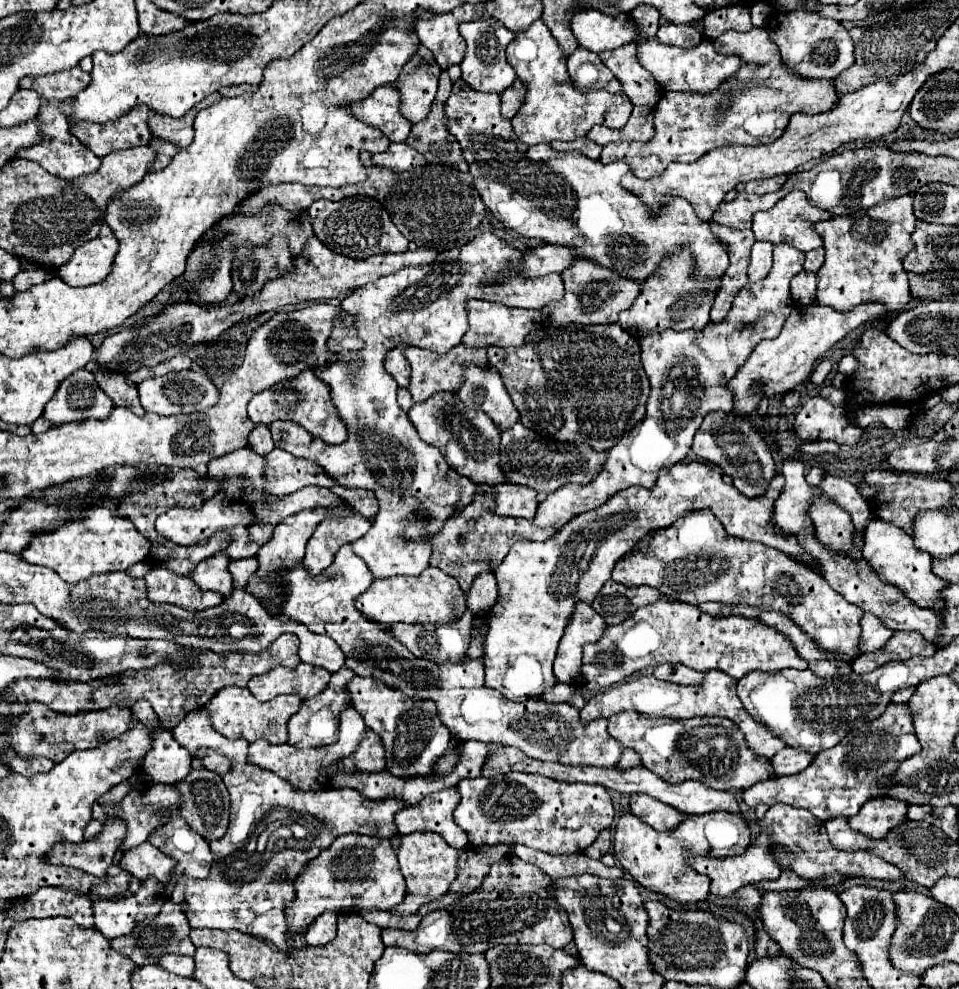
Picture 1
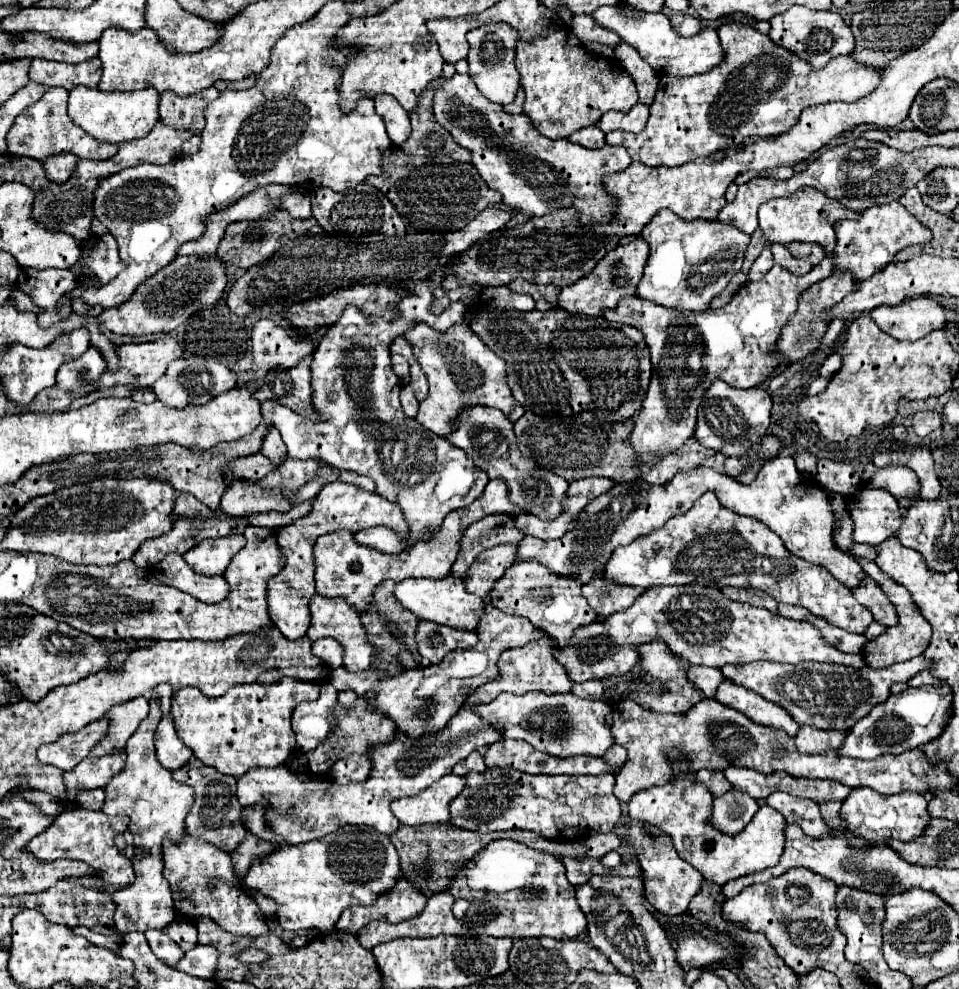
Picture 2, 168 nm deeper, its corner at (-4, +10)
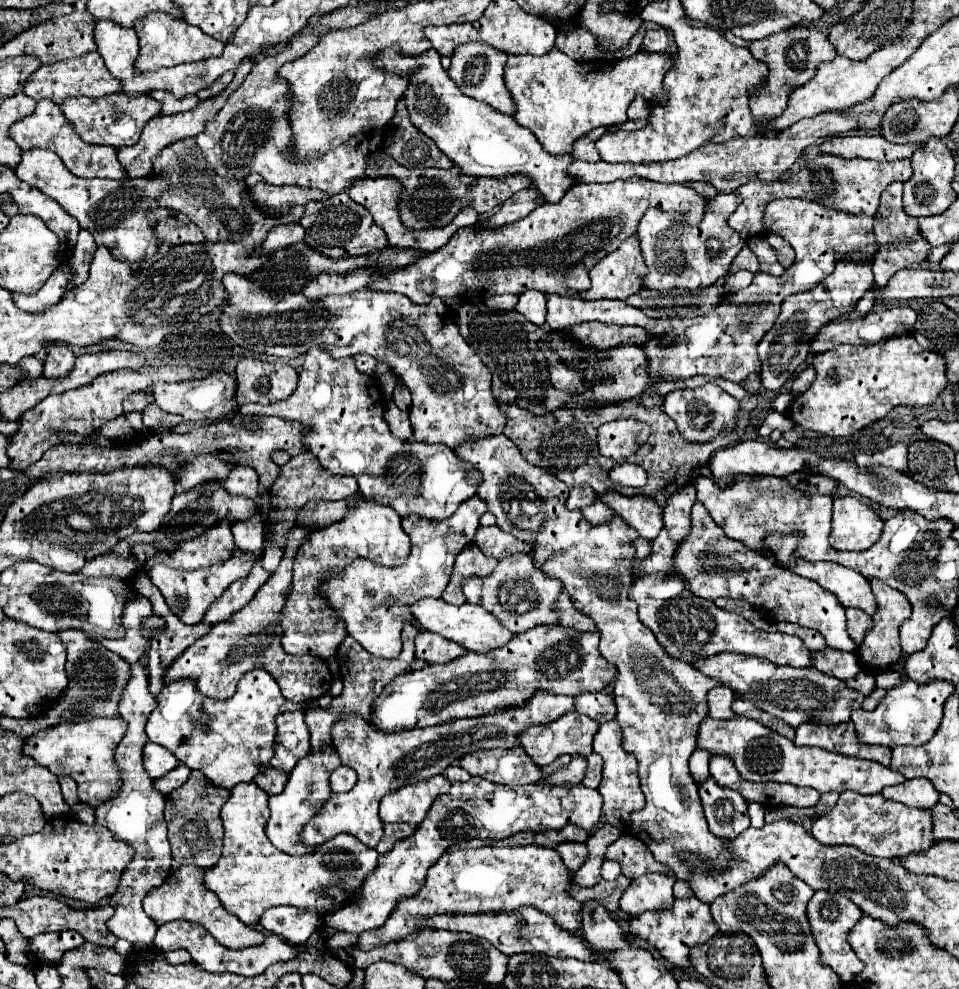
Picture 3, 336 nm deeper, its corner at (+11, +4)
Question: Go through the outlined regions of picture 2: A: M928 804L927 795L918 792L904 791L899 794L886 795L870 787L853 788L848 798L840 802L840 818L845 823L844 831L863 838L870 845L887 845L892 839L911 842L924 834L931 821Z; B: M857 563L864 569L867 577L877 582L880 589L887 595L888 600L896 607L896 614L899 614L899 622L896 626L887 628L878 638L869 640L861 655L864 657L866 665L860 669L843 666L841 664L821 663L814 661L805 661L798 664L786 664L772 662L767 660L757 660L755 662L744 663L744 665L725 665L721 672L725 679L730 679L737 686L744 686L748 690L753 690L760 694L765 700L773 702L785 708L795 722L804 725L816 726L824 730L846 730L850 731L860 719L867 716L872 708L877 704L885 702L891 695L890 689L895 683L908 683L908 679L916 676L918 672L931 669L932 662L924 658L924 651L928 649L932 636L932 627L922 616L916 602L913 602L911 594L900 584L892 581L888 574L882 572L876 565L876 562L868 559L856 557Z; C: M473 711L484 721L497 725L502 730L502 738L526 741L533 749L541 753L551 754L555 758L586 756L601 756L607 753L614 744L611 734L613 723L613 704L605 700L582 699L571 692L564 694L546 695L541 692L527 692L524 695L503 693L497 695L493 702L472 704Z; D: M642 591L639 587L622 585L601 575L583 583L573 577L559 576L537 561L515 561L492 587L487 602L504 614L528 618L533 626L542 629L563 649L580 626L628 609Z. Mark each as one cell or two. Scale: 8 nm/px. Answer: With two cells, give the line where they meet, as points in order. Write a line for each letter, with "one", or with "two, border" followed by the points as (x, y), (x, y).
A: one
B: two, border (923, 655), (916, 655), (906, 661), (899, 661), (878, 668), (866, 665)
C: one
D: two, border (583, 583), (580, 589), (581, 594), (595, 611), (598, 618)

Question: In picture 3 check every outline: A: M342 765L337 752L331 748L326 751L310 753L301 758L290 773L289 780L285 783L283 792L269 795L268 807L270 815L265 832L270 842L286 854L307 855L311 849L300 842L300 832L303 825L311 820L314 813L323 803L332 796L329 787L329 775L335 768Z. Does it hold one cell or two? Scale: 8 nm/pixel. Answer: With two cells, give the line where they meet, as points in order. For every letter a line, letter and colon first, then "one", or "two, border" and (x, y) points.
A: one

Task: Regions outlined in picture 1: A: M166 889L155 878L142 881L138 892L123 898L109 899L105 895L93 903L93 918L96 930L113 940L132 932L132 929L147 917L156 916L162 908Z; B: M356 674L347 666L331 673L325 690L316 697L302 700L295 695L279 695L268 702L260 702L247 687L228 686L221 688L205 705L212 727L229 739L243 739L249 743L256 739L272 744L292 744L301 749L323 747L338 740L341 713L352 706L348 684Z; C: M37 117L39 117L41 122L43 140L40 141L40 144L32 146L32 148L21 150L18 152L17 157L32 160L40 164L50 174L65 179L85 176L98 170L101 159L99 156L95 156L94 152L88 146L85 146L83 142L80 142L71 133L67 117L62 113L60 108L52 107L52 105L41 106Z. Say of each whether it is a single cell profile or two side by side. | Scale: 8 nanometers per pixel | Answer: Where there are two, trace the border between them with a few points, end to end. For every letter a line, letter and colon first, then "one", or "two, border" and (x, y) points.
A: one
B: two, border (303, 700), (287, 721), (287, 740)
C: one

